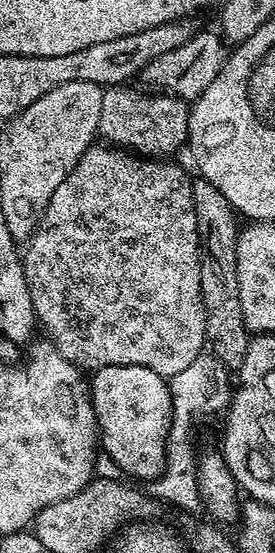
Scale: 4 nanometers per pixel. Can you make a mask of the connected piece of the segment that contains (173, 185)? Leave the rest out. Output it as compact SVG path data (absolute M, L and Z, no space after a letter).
M92 146L76 162L72 174L56 186L48 210L44 210L38 229L34 231L24 248L22 269L28 282L37 323L46 327L48 335L54 339L53 347L69 364L77 364L82 370L93 370L104 366L144 366L156 374L171 378L195 362L207 347L205 332L205 304L201 296L201 262L203 247L197 226L196 208L193 206L192 176L178 164L170 164L166 158L143 158L129 150L117 146Z

